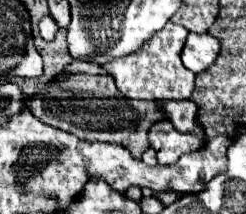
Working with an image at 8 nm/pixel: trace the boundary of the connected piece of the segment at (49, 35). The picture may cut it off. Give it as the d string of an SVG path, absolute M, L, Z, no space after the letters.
M44 16L44 18L40 20L38 28L40 28L40 36L42 36L42 40L46 40L46 42L52 42L52 40L56 38L58 26L56 26L56 22L54 22L50 16Z

